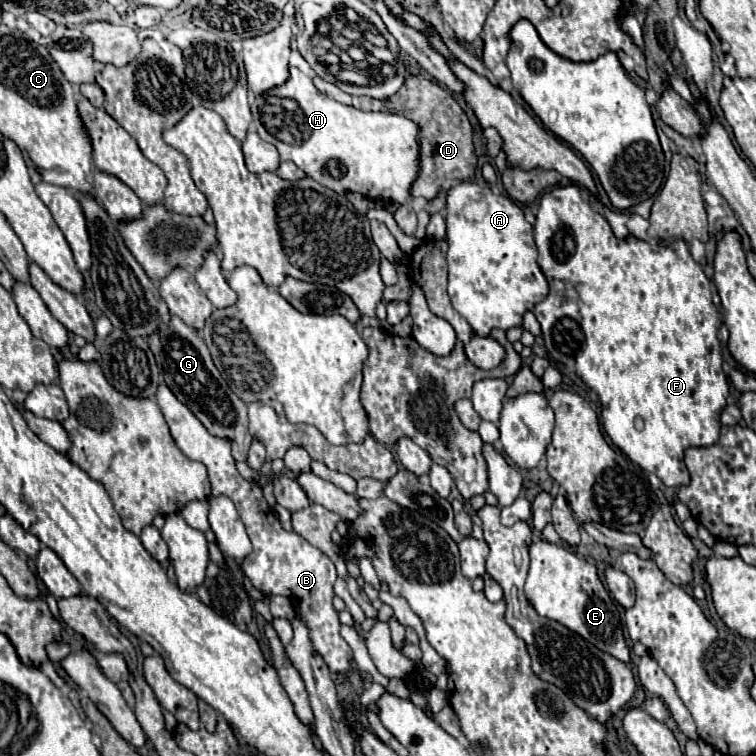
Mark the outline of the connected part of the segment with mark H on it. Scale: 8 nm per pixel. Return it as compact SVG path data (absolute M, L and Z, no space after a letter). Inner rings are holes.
M297 67L289 69L291 77L285 85L267 91L251 101L251 113L255 131L267 143L273 143L281 155L281 161L293 161L307 177L315 179L323 187L345 193L359 193L363 197L379 201L405 203L409 199L409 187L417 177L417 125L401 115L393 113L365 113L357 107L341 105L335 99L317 91L313 81Z

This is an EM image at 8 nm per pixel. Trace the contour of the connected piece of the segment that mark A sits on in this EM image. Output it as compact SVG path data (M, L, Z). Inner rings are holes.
M457 183L457 185L451 187L449 193L447 193L447 243L449 243L449 251L447 251L447 265L449 265L449 297L451 297L451 303L453 303L453 309L455 309L461 317L465 317L467 323L469 323L469 325L473 327L473 331L475 331L475 337L469 341L467 355L469 355L469 359L471 359L477 367L481 367L481 369L495 369L497 363L501 363L501 359L505 357L505 351L503 351L503 347L501 347L495 339L489 337L491 329L503 329L503 331L507 331L507 329L511 329L511 327L523 325L523 315L525 315L527 311L531 311L531 309L535 307L535 303L543 301L543 299L547 297L547 293L549 293L547 279L545 279L545 275L541 273L541 269L537 267L537 247L535 247L535 241L533 241L533 227L525 221L523 211L521 211L509 197L495 195L495 193L489 189L489 185L481 187L481 185L477 185L477 183ZM467 205L473 205L471 211L463 211Z

